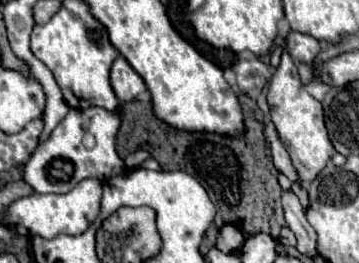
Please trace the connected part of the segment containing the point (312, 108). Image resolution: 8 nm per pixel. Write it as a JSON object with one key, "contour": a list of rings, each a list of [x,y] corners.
{"contour":[[[287,48],[283,50],[281,64],[279,64],[275,76],[271,78],[269,108],[271,108],[271,120],[279,132],[283,146],[289,152],[289,158],[299,174],[301,182],[309,184],[331,160],[331,156],[335,154],[335,148],[331,146],[331,140],[329,140],[327,128],[325,128],[325,116],[323,116],[321,102],[315,100],[301,84],[301,78],[297,74],[297,66],[293,64]]]}

